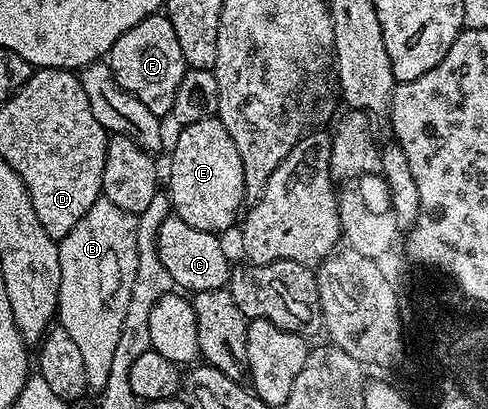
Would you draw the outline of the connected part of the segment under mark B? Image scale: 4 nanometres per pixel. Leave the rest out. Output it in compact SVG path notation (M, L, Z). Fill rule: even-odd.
M101 198L94 202L94 206L90 206L90 210L86 210L82 222L78 222L78 226L74 226L74 230L70 230L70 234L66 234L66 238L58 241L60 246L60 269L62 270L58 324L59 327L66 330L66 334L70 334L70 338L74 338L74 342L78 345L78 351L82 353L82 363L86 365L86 382L89 389L92 390L104 388L106 386L106 378L110 378L110 365L114 358L114 346L118 346L118 334L122 330L122 318L126 318L126 306L130 306L130 286L134 286L134 274L138 270L136 217L137 213L121 210L119 206L114 206L114 202Z

